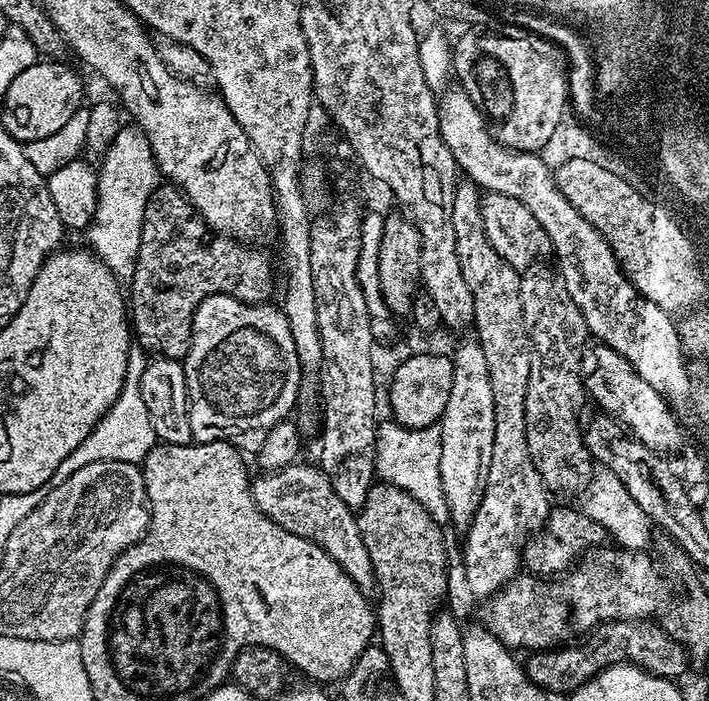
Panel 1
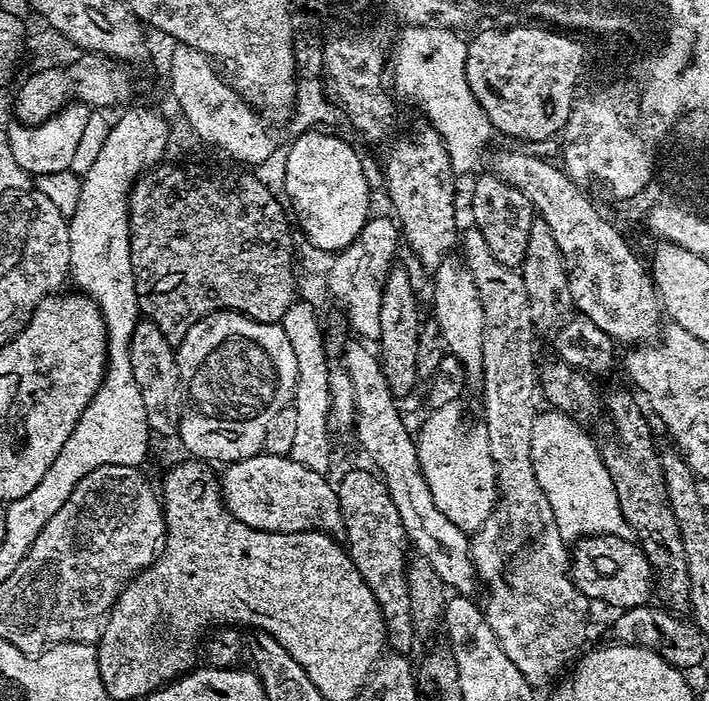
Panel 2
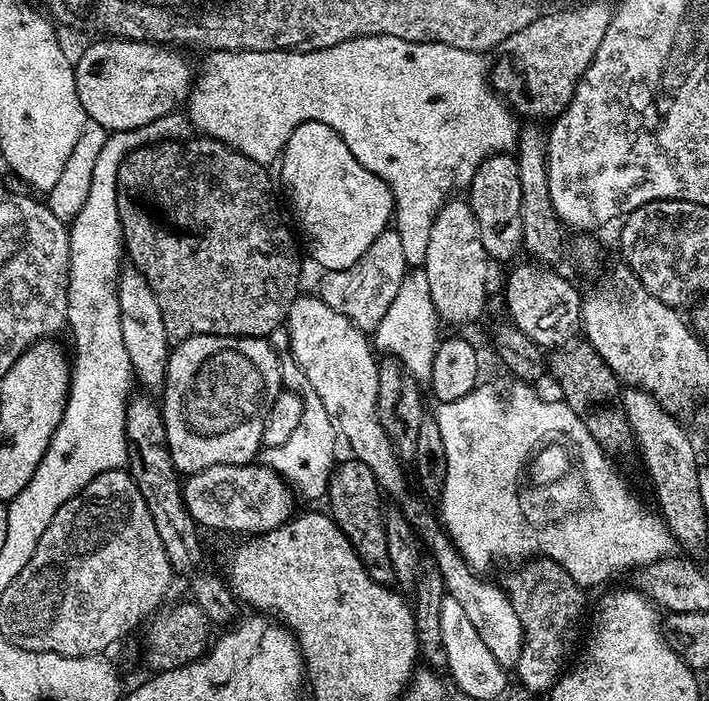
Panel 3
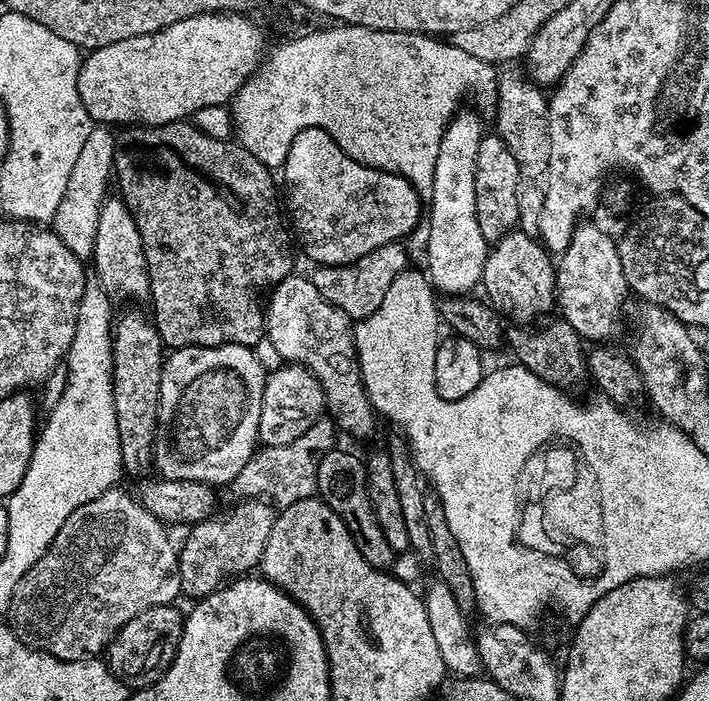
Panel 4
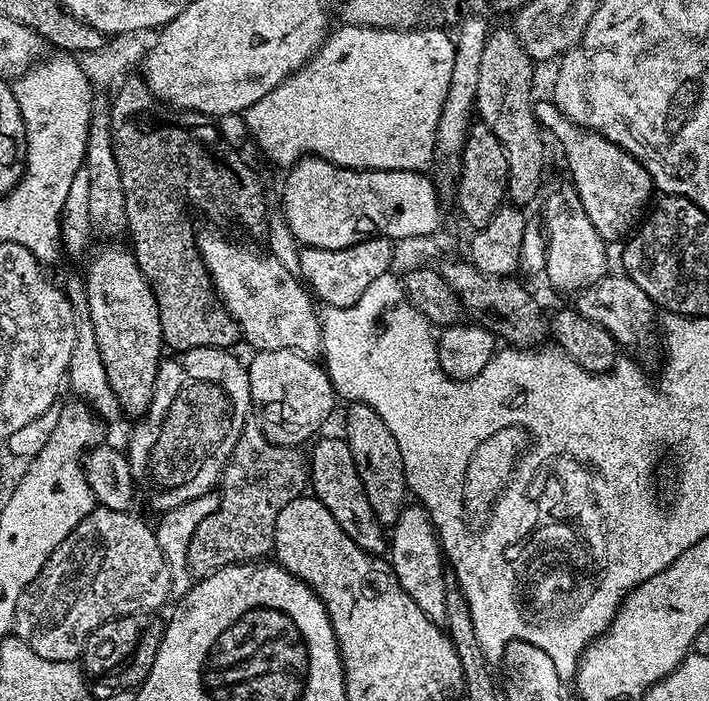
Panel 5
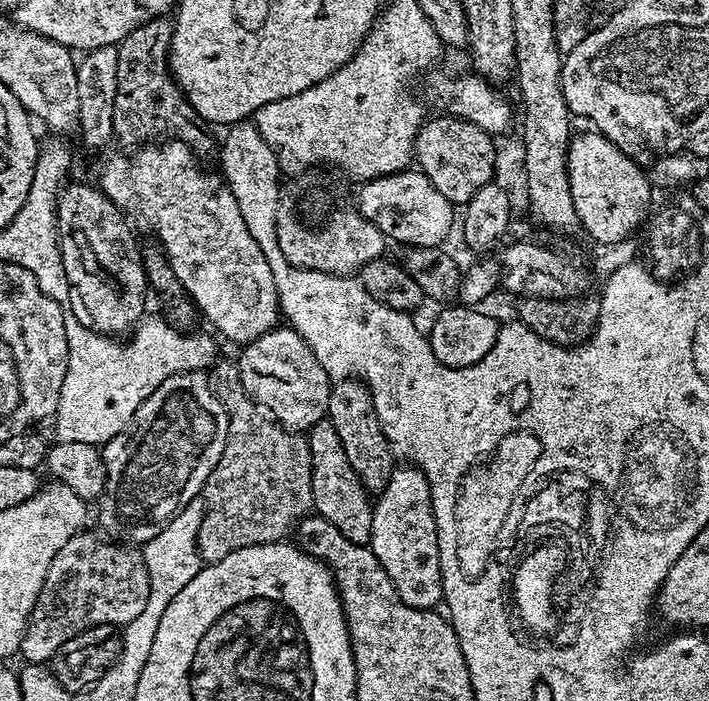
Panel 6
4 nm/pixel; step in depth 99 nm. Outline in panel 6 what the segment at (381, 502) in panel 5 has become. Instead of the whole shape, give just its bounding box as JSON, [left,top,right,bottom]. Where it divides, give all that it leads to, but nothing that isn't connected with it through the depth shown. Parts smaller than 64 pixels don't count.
[326,378,394,494]

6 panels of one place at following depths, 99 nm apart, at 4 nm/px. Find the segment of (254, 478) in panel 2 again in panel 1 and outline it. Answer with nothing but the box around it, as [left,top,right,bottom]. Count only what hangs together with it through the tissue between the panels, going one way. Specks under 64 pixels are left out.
[251,462,377,594]

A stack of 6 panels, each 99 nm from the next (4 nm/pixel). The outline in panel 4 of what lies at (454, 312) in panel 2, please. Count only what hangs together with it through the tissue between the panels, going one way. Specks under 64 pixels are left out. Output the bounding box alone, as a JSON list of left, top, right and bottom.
[426,108,490,295]

